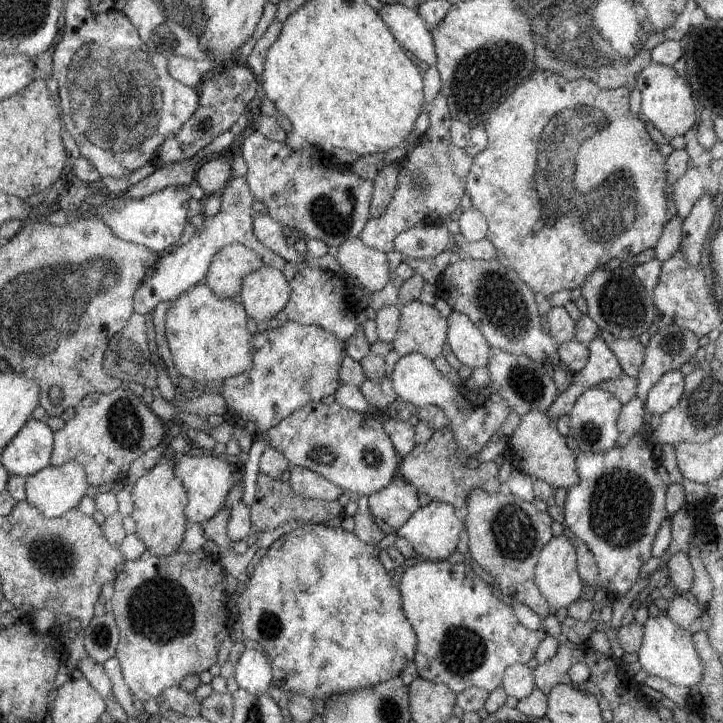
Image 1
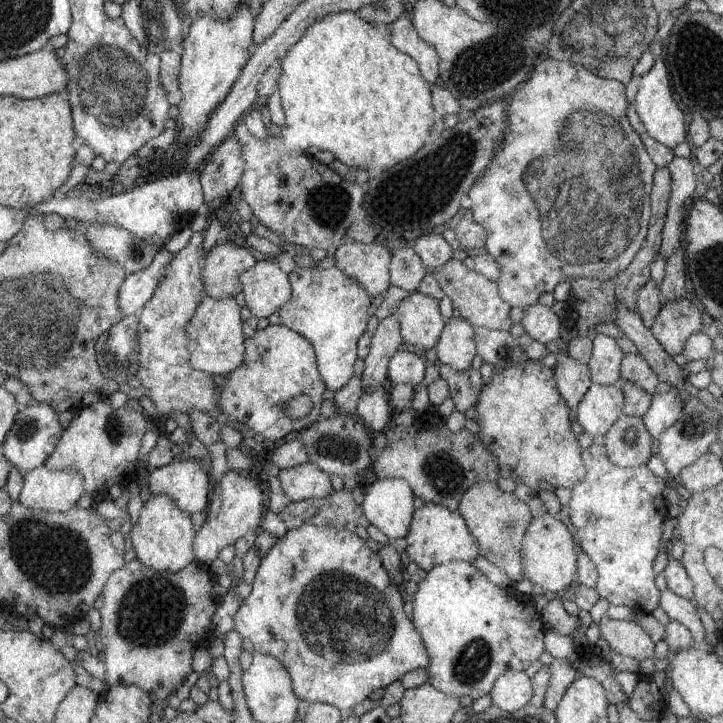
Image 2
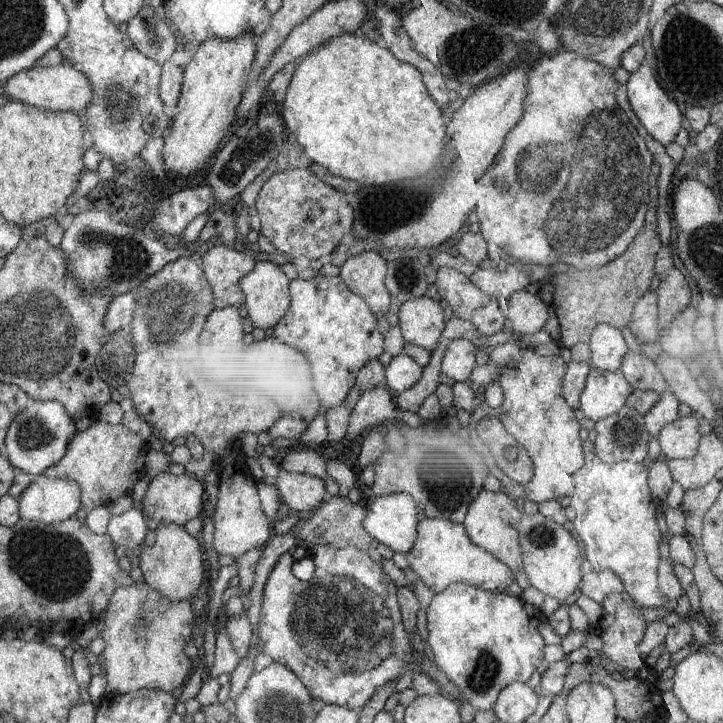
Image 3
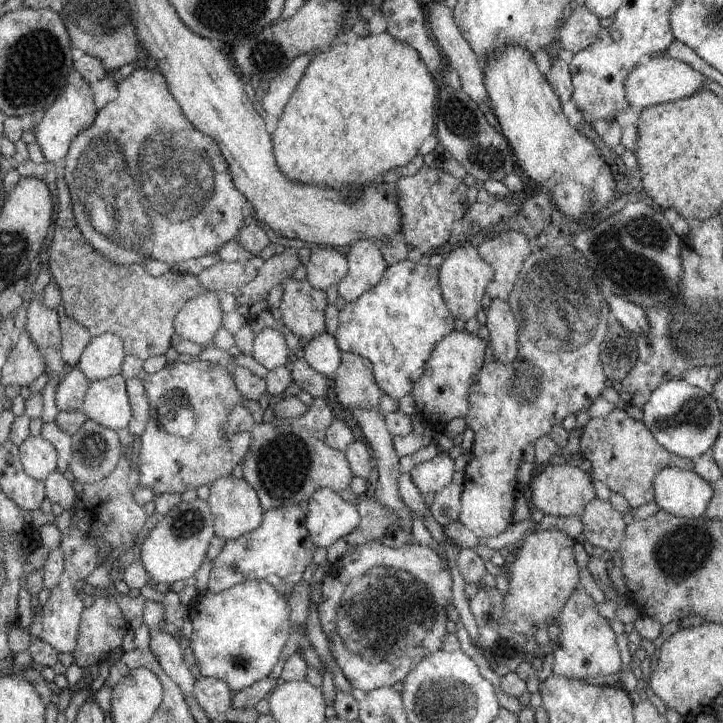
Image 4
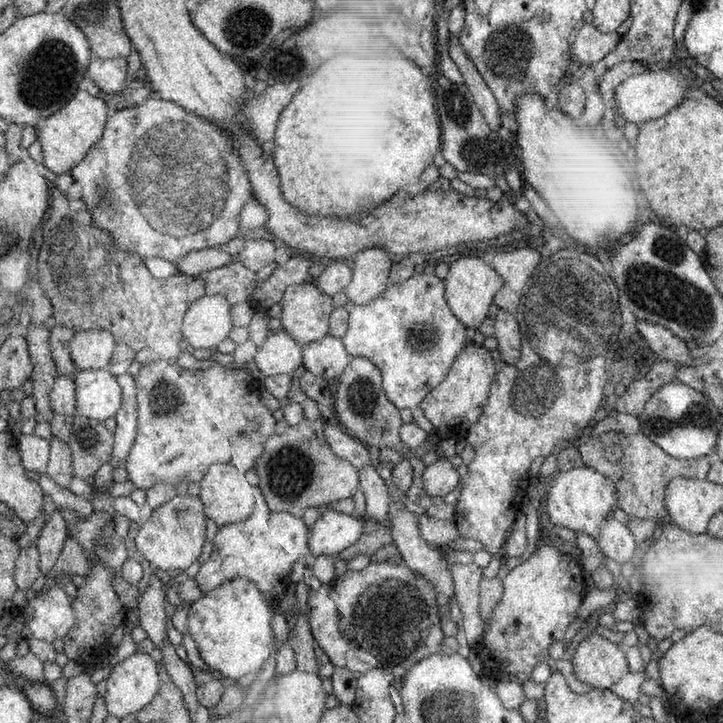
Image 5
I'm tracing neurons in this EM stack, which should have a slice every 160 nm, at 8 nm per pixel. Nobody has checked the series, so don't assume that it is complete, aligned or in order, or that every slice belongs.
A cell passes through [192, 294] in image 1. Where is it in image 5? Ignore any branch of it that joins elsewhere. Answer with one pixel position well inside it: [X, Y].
[507, 334]

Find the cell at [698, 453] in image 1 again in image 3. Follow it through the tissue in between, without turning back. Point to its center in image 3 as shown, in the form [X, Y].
[695, 473]

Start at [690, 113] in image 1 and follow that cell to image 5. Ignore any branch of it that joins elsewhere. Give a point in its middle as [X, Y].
[64, 138]

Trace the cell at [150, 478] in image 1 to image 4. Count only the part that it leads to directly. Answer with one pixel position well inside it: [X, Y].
[544, 573]

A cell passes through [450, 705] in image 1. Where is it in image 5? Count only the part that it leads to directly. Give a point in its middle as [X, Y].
[300, 697]

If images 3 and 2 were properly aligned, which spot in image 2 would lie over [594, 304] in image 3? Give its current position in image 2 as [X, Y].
[598, 314]

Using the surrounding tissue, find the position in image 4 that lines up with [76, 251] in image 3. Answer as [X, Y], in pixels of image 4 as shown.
[650, 241]

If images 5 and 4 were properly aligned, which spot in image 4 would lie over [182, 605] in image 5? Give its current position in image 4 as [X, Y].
[188, 614]

